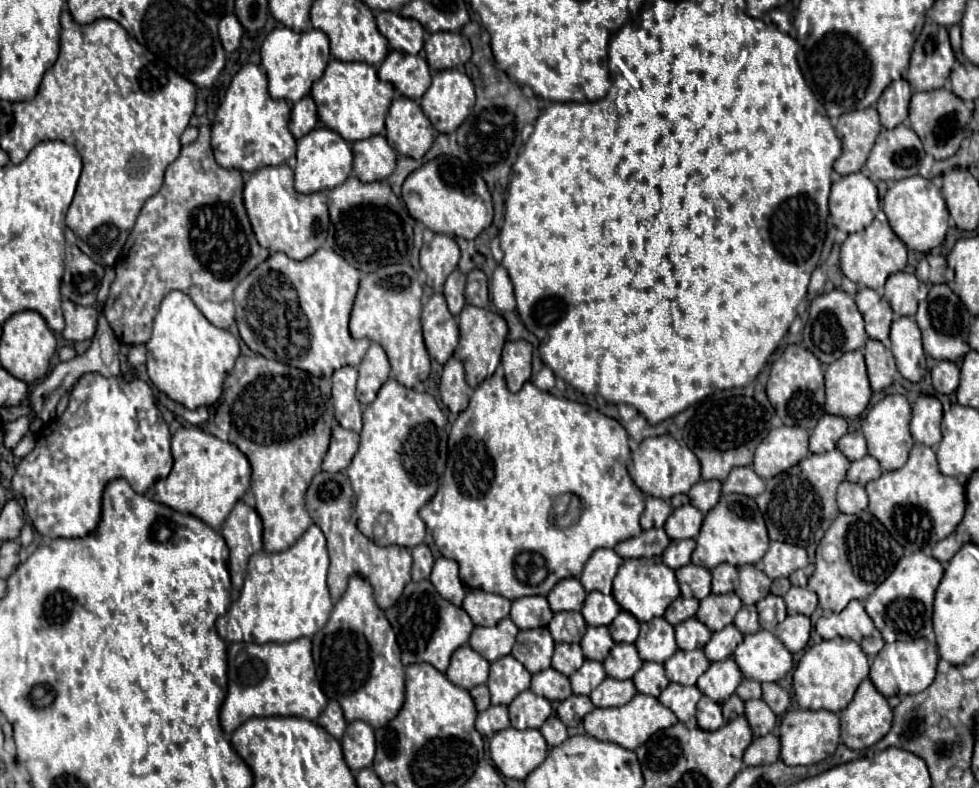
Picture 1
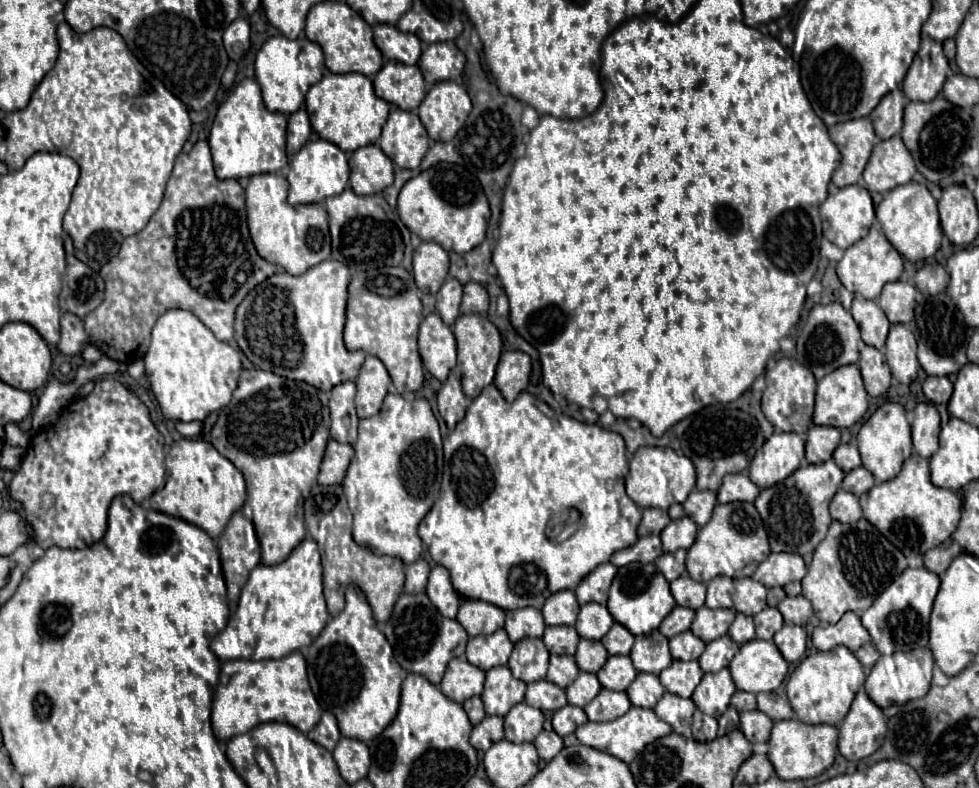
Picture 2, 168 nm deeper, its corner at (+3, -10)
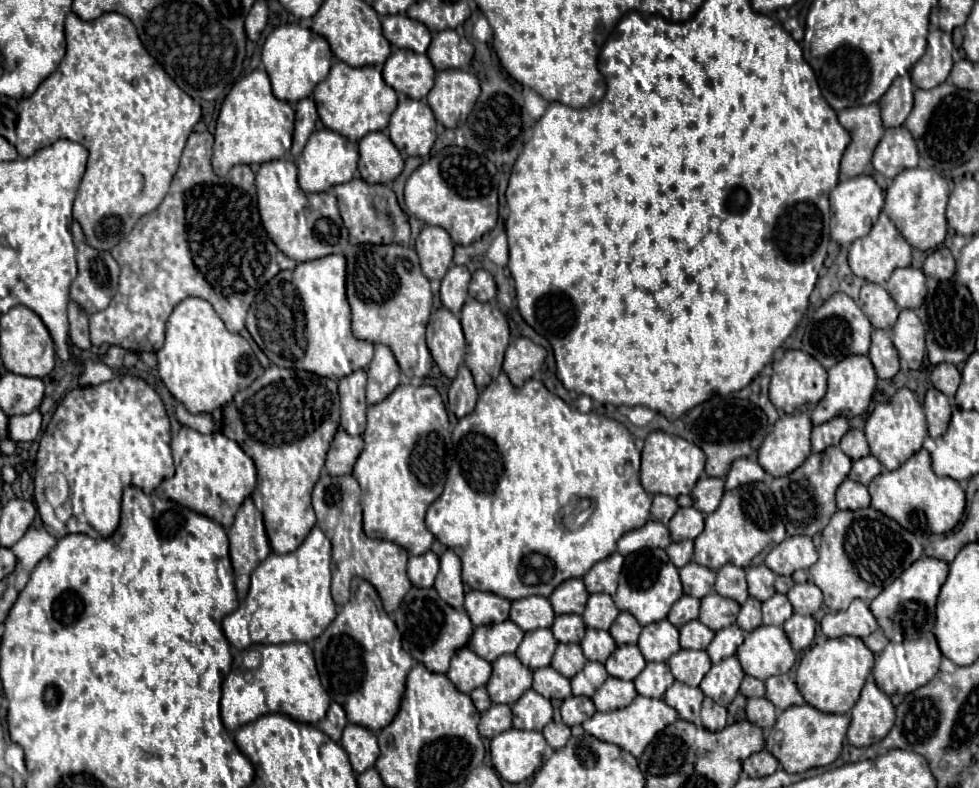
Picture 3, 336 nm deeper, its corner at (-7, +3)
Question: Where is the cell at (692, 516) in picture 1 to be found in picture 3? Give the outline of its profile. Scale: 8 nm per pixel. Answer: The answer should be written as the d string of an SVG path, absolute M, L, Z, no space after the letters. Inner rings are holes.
M693 506L679 508L669 522L671 540L681 542L687 538L697 538L703 532L703 520L705 520L705 516L699 510L695 510Z

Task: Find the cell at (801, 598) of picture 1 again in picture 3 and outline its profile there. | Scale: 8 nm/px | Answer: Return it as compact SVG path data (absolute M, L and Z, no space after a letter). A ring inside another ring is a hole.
M805 582L805 584L795 584L789 594L787 594L789 602L793 604L793 610L797 614L813 614L821 608L823 604L823 594L821 590L813 584L813 582Z

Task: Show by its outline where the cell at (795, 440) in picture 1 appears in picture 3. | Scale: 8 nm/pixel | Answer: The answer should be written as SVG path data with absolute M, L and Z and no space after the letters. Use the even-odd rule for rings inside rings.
M783 414L759 448L759 464L771 476L787 476L811 454L809 414Z

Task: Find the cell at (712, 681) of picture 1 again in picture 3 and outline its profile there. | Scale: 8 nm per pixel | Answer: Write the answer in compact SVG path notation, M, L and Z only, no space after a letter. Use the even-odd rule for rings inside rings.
M735 656L725 658L711 666L711 670L701 680L701 690L705 696L713 698L721 706L729 706L735 694L739 692L739 684L743 680L743 668Z

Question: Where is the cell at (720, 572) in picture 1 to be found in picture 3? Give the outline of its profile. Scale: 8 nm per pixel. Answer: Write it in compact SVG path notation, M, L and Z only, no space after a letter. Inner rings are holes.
M725 564L717 572L717 582L715 582L715 592L731 598L739 604L743 604L749 594L747 594L747 582L745 582L745 570L735 566L735 564Z

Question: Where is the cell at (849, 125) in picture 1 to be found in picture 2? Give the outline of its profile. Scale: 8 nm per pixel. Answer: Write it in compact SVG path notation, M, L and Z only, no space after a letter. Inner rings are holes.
M861 117L861 119L837 123L835 127L829 129L829 135L843 155L841 165L835 169L831 181L837 187L847 187L857 183L857 179L861 177L867 165L873 145L877 143L877 135L873 131L871 119Z

